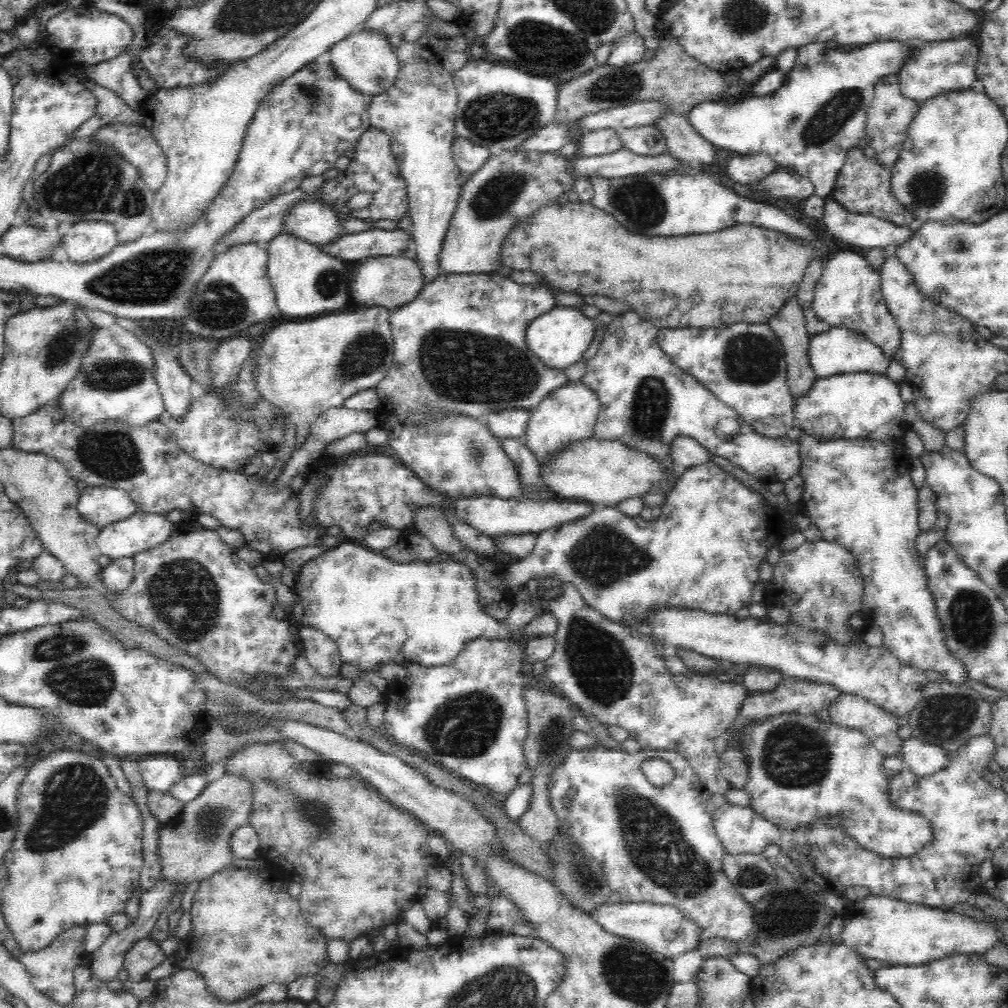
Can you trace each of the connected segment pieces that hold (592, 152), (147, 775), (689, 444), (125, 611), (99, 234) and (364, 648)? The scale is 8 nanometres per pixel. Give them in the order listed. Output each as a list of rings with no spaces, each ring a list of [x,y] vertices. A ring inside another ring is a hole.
[[[612,128],[580,134],[576,142],[578,151],[575,156],[586,158],[604,156],[622,149],[620,135],[617,130]]]
[[[163,756],[139,757],[140,774],[143,785],[149,790],[160,791],[167,795],[172,784],[178,782],[185,774],[180,762]]]
[[[678,437],[670,442],[670,456],[674,461],[674,473],[680,476],[690,466],[712,462],[711,453],[693,438]]]
[[[176,525],[172,531],[171,537],[168,538],[166,542],[163,542],[156,548],[135,554],[133,556],[133,561],[134,578],[128,585],[128,588],[118,593],[117,598],[106,600],[120,617],[152,631],[154,634],[158,635],[158,637],[162,638],[162,640],[166,640],[172,647],[180,648],[186,651],[188,655],[200,659],[204,667],[206,667],[207,672],[210,672],[210,674],[218,678],[223,684],[243,687],[244,684],[250,684],[252,679],[258,675],[275,674],[277,676],[286,676],[286,674],[292,670],[292,666],[294,666],[294,662],[298,657],[298,650],[296,650],[296,646],[294,642],[292,642],[289,621],[286,619],[283,608],[278,604],[274,587],[271,584],[262,582],[258,574],[254,571],[254,567],[250,567],[245,561],[241,560],[238,555],[236,555],[236,550],[233,547],[224,544],[216,531],[205,529],[198,525],[190,526],[189,528]]]
[[[100,221],[75,223],[62,238],[68,260],[76,264],[100,260],[118,244],[115,226]]]
[[[342,540],[309,560],[298,572],[294,591],[293,618],[300,627],[321,630],[338,647],[340,658],[346,664],[356,664],[362,671],[376,670],[378,666],[418,664],[427,667],[442,666],[458,656],[460,650],[476,638],[501,638],[510,641],[512,635],[536,618],[536,601],[530,597],[526,585],[513,594],[516,604],[504,620],[488,616],[479,606],[476,577],[472,569],[456,560],[412,561],[396,563],[364,545]]]

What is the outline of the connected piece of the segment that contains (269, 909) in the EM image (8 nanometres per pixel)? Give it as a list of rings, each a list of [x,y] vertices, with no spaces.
[[[257,863],[251,867],[230,866],[221,870],[219,873],[213,874],[210,878],[199,882],[198,891],[193,896],[193,902],[190,909],[191,929],[186,939],[180,940],[179,948],[174,953],[177,956],[176,965],[184,969],[192,969],[203,975],[203,979],[207,983],[207,991],[210,996],[215,996],[218,1001],[222,1002],[238,1002],[244,998],[254,996],[263,986],[278,983],[289,985],[291,982],[299,978],[316,975],[320,970],[324,969],[331,963],[330,956],[327,951],[327,941],[323,934],[313,926],[308,924],[304,915],[301,914],[299,907],[299,899],[275,890],[272,882],[260,878],[260,867]]]

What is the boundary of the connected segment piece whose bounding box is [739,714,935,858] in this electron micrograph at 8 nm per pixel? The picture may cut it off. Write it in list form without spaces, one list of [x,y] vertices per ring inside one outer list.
[[[780,714],[760,724],[742,730],[740,751],[748,757],[749,777],[743,790],[748,793],[751,809],[775,826],[789,832],[808,828],[820,820],[845,814],[841,828],[854,838],[862,849],[876,852],[882,858],[908,858],[919,853],[935,837],[932,823],[910,810],[896,809],[887,790],[889,773],[884,769],[885,757],[872,745],[872,741],[858,730],[835,723],[822,722],[815,716]]]

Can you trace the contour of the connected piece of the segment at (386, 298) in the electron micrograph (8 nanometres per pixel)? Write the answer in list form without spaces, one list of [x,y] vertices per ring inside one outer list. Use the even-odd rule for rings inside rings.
[[[404,255],[378,256],[363,261],[358,274],[349,284],[351,302],[366,307],[382,307],[393,310],[412,302],[424,286],[421,267],[414,259]]]

